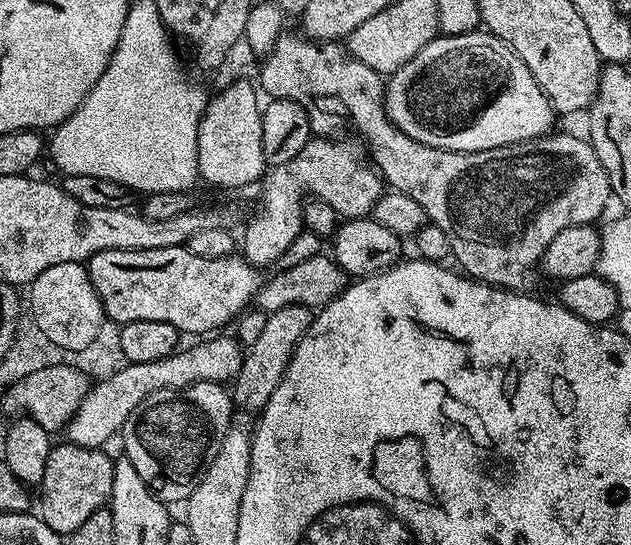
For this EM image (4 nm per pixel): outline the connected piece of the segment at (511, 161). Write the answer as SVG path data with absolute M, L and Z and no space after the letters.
M304 34L296 35L278 36L269 55L260 61L260 91L275 100L299 102L299 106L307 110L310 129L321 138L336 137L337 116L346 116L358 132L356 135L365 136L364 147L382 181L392 191L415 198L415 202L423 206L428 223L439 226L439 230L447 234L453 251L452 259L462 264L460 267L464 275L481 280L484 284L496 284L499 288L532 289L529 287L539 277L541 259L555 234L567 230L567 226L597 222L609 200L611 204L607 170L603 170L603 162L599 162L588 139L550 134L537 140L525 140L521 144L508 144L478 152L452 152L427 146L403 134L403 130L396 128L389 120L389 115L385 113L386 81L382 73L353 59L340 43L311 40Z

